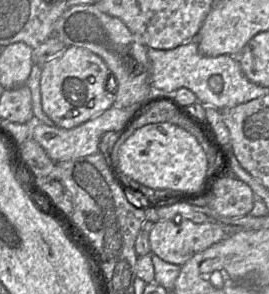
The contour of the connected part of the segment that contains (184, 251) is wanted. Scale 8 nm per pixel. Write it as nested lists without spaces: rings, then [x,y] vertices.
[[[167,220],[155,222],[149,235],[149,242],[152,253],[168,263],[182,266],[195,254],[207,249],[225,237],[225,231],[214,223],[195,223],[190,220],[175,222]]]

